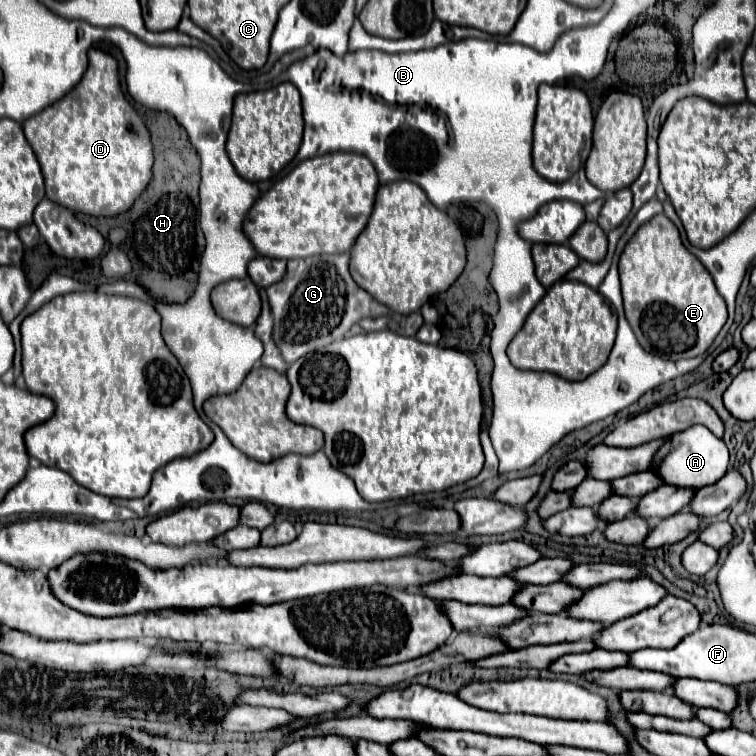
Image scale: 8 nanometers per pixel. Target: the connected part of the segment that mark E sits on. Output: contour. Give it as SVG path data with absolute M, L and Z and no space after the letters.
M657 214L643 226L639 226L639 230L627 242L619 258L619 278L621 278L625 318L631 324L637 342L643 346L643 350L651 354L667 356L667 360L695 358L713 344L713 340L717 338L719 330L727 320L725 300L719 296L711 274L683 246L677 226L671 220L667 220L665 214Z

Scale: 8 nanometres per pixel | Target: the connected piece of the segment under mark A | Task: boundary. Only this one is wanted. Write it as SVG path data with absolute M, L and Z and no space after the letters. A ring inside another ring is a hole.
M695 424L683 432L677 432L675 436L667 436L663 442L663 448L659 448L659 452L655 454L655 460L651 462L649 470L655 472L659 480L663 480L663 484L669 484L675 488L699 490L723 478L723 474L727 472L727 464L729 464L729 452L725 442L705 426Z

